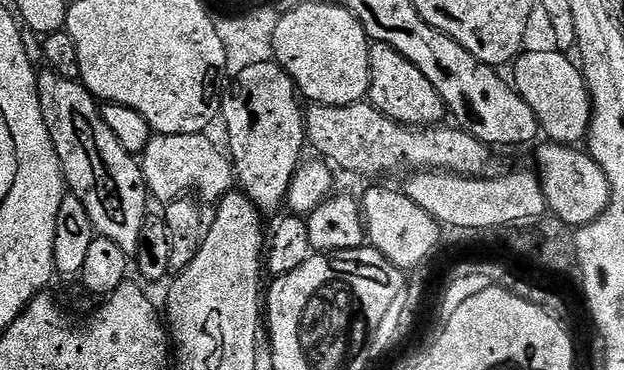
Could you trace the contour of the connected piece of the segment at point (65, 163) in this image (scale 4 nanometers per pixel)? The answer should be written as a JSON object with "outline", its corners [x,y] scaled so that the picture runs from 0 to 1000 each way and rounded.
{"outline":[[[80,192],[64,195],[59,216],[66,311],[72,311],[72,343],[79,343],[112,530],[136,549],[136,570],[143,570],[143,592],[149,592],[157,638],[181,646],[205,700],[215,697],[226,614],[239,584],[239,524],[228,443],[218,427],[215,435],[208,400],[188,386],[181,354],[168,343],[160,276],[131,224]]]}

